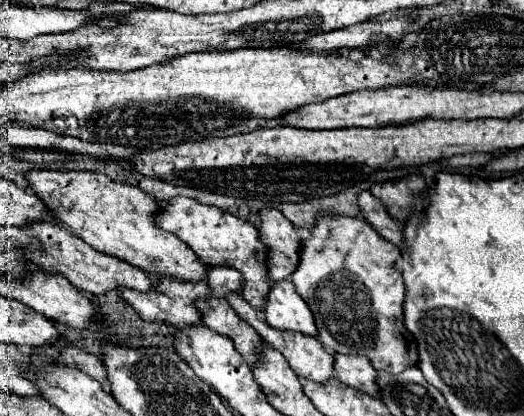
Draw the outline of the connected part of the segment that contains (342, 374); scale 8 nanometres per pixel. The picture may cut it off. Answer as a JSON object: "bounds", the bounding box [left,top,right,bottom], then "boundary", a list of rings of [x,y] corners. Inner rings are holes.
{"bounds":[335,354,381,398],"boundary":[[[335,354],[335,378],[339,378],[339,382],[343,382],[345,386],[379,398],[381,388],[377,384],[377,370],[371,362],[367,362],[367,358]]]}

